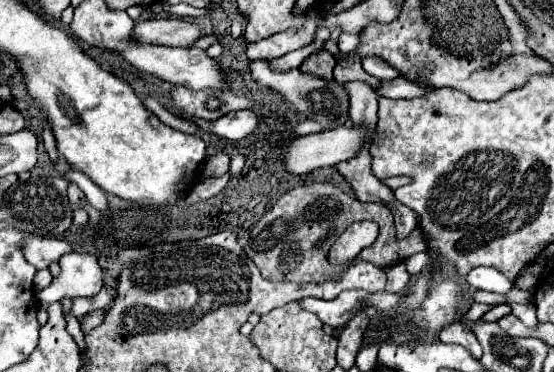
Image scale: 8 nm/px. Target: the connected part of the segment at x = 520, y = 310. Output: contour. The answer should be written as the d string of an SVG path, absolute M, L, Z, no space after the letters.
M511 304L512 313L517 316L526 326L530 328L538 324L536 309L532 304Z

